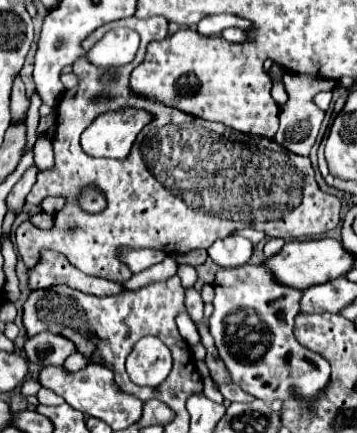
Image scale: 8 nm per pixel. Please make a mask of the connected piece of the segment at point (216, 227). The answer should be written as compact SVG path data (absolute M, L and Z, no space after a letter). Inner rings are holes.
M128 17L122 21L102 25L100 29L96 29L82 41L82 47L90 49L90 45L96 43L112 27L130 27L134 31L138 31L141 40L138 51L132 62L116 71L116 79L110 83L100 81L100 77L105 71L96 69L94 65L88 65L86 59L80 58L78 63L74 63L72 69L74 69L74 75L78 77L78 85L72 89L66 89L62 99L56 105L58 127L56 127L56 133L52 139L56 169L52 173L38 173L38 179L32 187L32 191L50 191L50 193L64 195L66 207L56 213L54 227L48 231L38 229L32 223L22 223L16 229L16 247L18 247L18 253L22 255L26 267L36 265L42 249L52 249L52 251L64 253L68 257L68 261L72 261L72 265L76 265L86 275L122 283L122 281L130 279L132 273L124 263L120 263L120 259L116 255L116 249L120 245L130 245L134 249L150 247L150 249L158 249L164 253L180 253L180 251L188 253L194 249L208 249L218 237L226 237L234 229L244 229L244 227L262 231L266 237L304 239L306 235L322 235L338 225L340 201L336 197L320 191L320 187L314 179L310 159L298 157L294 153L280 149L280 145L276 145L272 139L238 135L234 129L228 129L220 123L196 119L174 107L150 103L128 91L130 71L143 61L148 41L162 40L166 37L168 21L164 17L150 17L144 21L136 19L136 17ZM102 91L108 93L112 99L106 103L92 103L90 99ZM126 107L144 109L152 115L150 125L146 125L138 133L138 139L134 141L130 155L126 159L98 159L98 157L90 157L88 153L84 153L80 147L80 135L94 121L94 117L98 117L100 113L106 113L106 111L116 111L116 109L120 111ZM90 185L100 189L108 203L106 209L100 211L98 215L90 215L88 211L84 211L82 207L76 205L76 191L82 191L84 187L90 187Z

